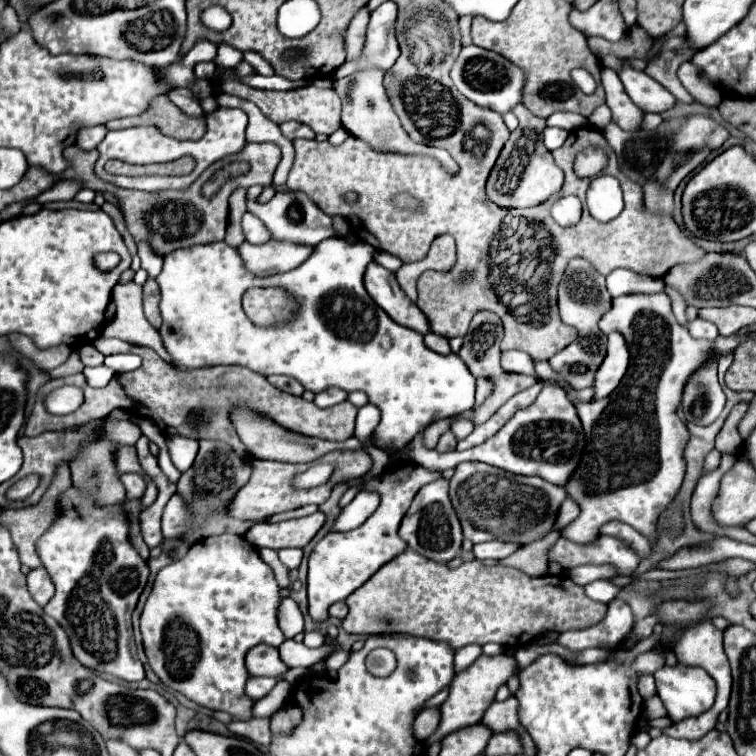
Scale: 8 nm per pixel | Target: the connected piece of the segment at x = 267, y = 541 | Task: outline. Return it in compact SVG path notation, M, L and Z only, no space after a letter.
M320 510L298 520L286 520L276 524L260 522L246 532L246 540L250 540L250 544L254 544L254 548L258 550L260 548L280 550L280 548L294 548L294 546L304 548L324 526L324 522L326 516Z

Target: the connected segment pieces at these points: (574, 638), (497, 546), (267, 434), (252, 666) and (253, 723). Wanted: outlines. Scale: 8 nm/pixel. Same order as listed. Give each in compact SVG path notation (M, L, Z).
M612 600L608 604L606 618L584 630L568 630L558 634L556 642L570 652L578 654L586 648L614 648L632 630L632 612L624 600Z
M492 540L492 542L482 542L482 544L474 544L472 548L474 556L478 560L486 560L486 558L494 558L494 560L500 560L500 558L506 558L510 556L512 552L516 552L514 544L502 544L498 540Z
M231 412L230 418L237 434L248 448L248 454L260 460L278 460L278 462L312 462L322 458L328 452L334 450L358 450L362 448L362 440L358 440L356 436L344 440L344 442L328 442L328 440L320 440L320 438L310 438L310 436L302 436L302 434L294 434L288 432L284 428L280 428L278 424L254 416L250 412Z
M258 644L248 650L246 668L250 676L280 676L286 670L278 650L268 644Z
M252 718L252 720L232 720L228 724L228 730L234 734L234 736L242 736L242 738L248 738L260 746L268 746L270 740L272 740L272 734L270 734L270 720L268 718Z

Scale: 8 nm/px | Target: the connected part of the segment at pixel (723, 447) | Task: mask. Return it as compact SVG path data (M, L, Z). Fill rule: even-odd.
M738 404L738 406L734 406L734 410L730 412L730 416L726 418L722 430L720 430L718 436L716 436L716 450L718 450L718 452L722 452L722 454L736 454L736 452L738 452L736 448L740 448L742 438L740 438L736 426L738 426L740 418L746 414L746 408L748 408L748 404Z

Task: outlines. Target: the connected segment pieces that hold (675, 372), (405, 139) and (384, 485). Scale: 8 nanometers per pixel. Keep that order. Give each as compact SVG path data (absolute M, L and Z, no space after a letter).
M666 292L618 296L612 300L612 308L602 316L598 326L602 332L622 332L630 350L630 366L620 386L610 396L606 396L604 400L580 402L576 406L586 434L586 446L578 468L564 484L564 490L568 498L580 506L580 514L574 522L570 522L562 530L562 536L580 546L588 546L600 536L602 524L610 520L618 520L630 524L654 546L658 542L658 528L656 528L658 518L672 504L674 496L678 494L678 488L682 486L684 472L686 472L684 448L688 440L688 428L676 414L676 408L680 406L684 382L694 370L698 370L706 362L708 352L712 348L718 350L720 354L732 352L744 340L744 336L730 336L730 338L718 336L714 344L706 340L694 340L688 334L688 328L678 324L672 312L670 296L666 296Z
M368 68L368 70L356 72L354 76L336 80L334 90L342 100L342 128L346 128L352 136L364 140L366 144L370 144L372 148L378 148L382 152L388 150L388 152L404 152L404 154L424 154L424 156L436 158L446 168L448 174L455 174L458 171L458 165L446 150L432 148L432 146L410 140L410 136L404 132L394 108L384 92L382 78L384 78L384 70Z
M392 464L384 470L382 476L374 478L372 482L366 482L362 486L362 490L374 490L380 494L380 506L376 508L376 512L358 528L354 530L348 530L348 532L330 532L326 534L312 550L310 554L310 560L308 560L308 614L314 622L324 622L328 620L328 608L334 604L334 602L340 602L340 600L346 600L356 588L360 588L382 564L390 562L396 554L404 552L406 550L406 542L398 536L398 526L400 526L400 520L402 516L406 514L406 510L410 508L410 502L412 498L416 496L416 492L432 482L432 480L438 480L440 474L436 472L428 472L426 468L422 466L416 466L416 464Z

